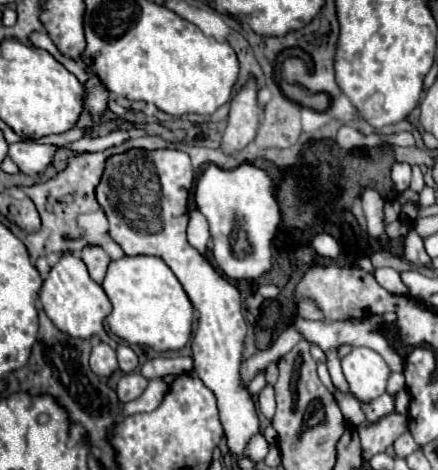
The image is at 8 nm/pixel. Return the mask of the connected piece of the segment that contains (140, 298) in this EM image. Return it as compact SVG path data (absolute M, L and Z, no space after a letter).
M138 255L112 261L102 289L114 307L108 315L110 331L126 343L146 345L154 351L178 351L190 341L194 305L162 259Z

